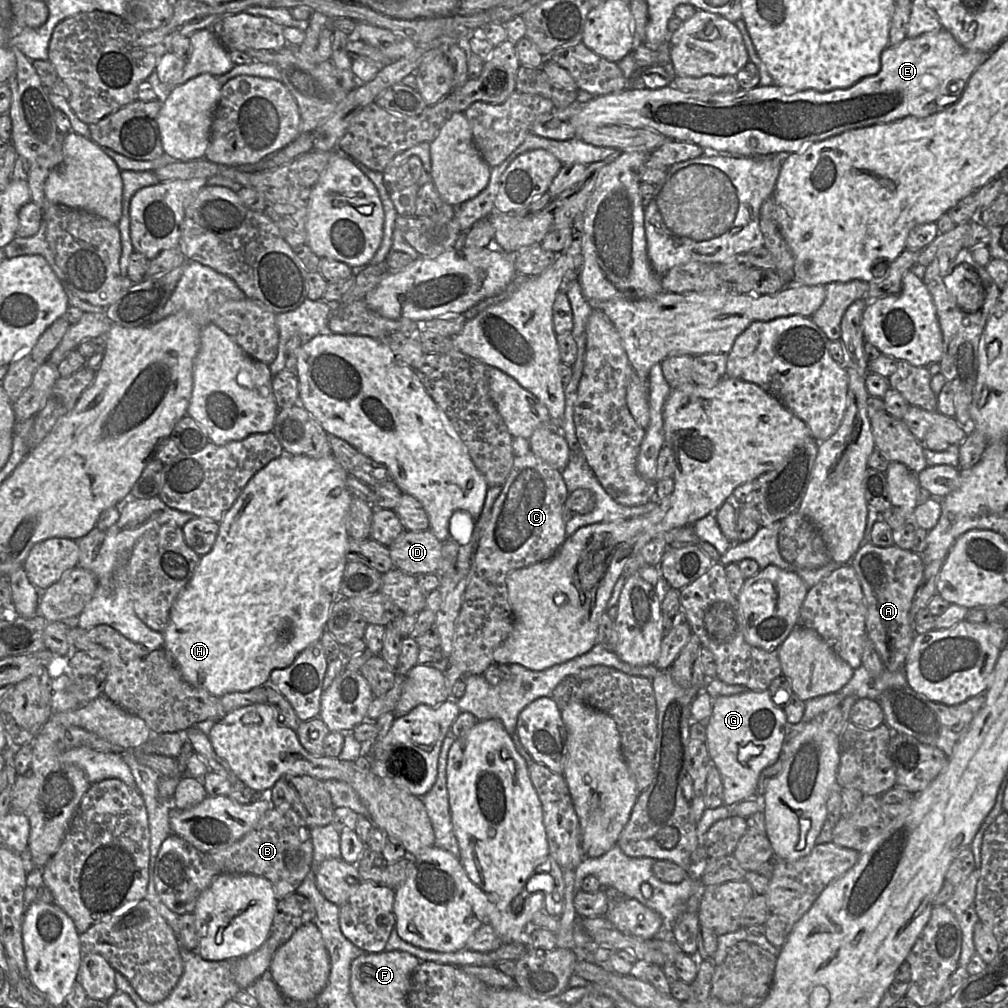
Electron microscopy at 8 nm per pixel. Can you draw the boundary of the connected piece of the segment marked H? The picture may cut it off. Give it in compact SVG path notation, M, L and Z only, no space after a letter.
M283 453L250 479L220 521L217 538L211 551L200 557L192 578L171 608L169 624L163 632L164 648L172 656L187 683L204 689L218 698L233 692L248 692L269 683L270 674L274 669L287 668L304 649L320 640L326 629L330 608L340 597L340 585L347 563L346 549L349 535L346 518L353 498L346 486L347 476L346 470L332 455L315 459L305 455Z

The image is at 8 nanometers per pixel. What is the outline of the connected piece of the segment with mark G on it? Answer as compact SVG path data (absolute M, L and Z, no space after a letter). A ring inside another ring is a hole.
M768 689L718 696L712 700L712 713L706 726L707 747L711 763L721 776L724 805L734 806L756 798L759 775L778 760L786 732L784 710L773 704Z

